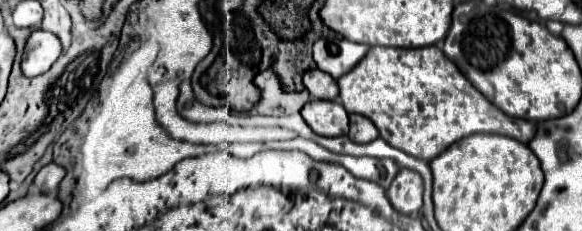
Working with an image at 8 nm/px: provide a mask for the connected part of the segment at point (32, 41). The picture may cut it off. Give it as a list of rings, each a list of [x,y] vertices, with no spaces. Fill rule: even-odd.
[[[43,29],[31,31],[25,43],[25,53],[21,59],[21,71],[25,77],[37,77],[45,73],[61,55],[59,39]]]

